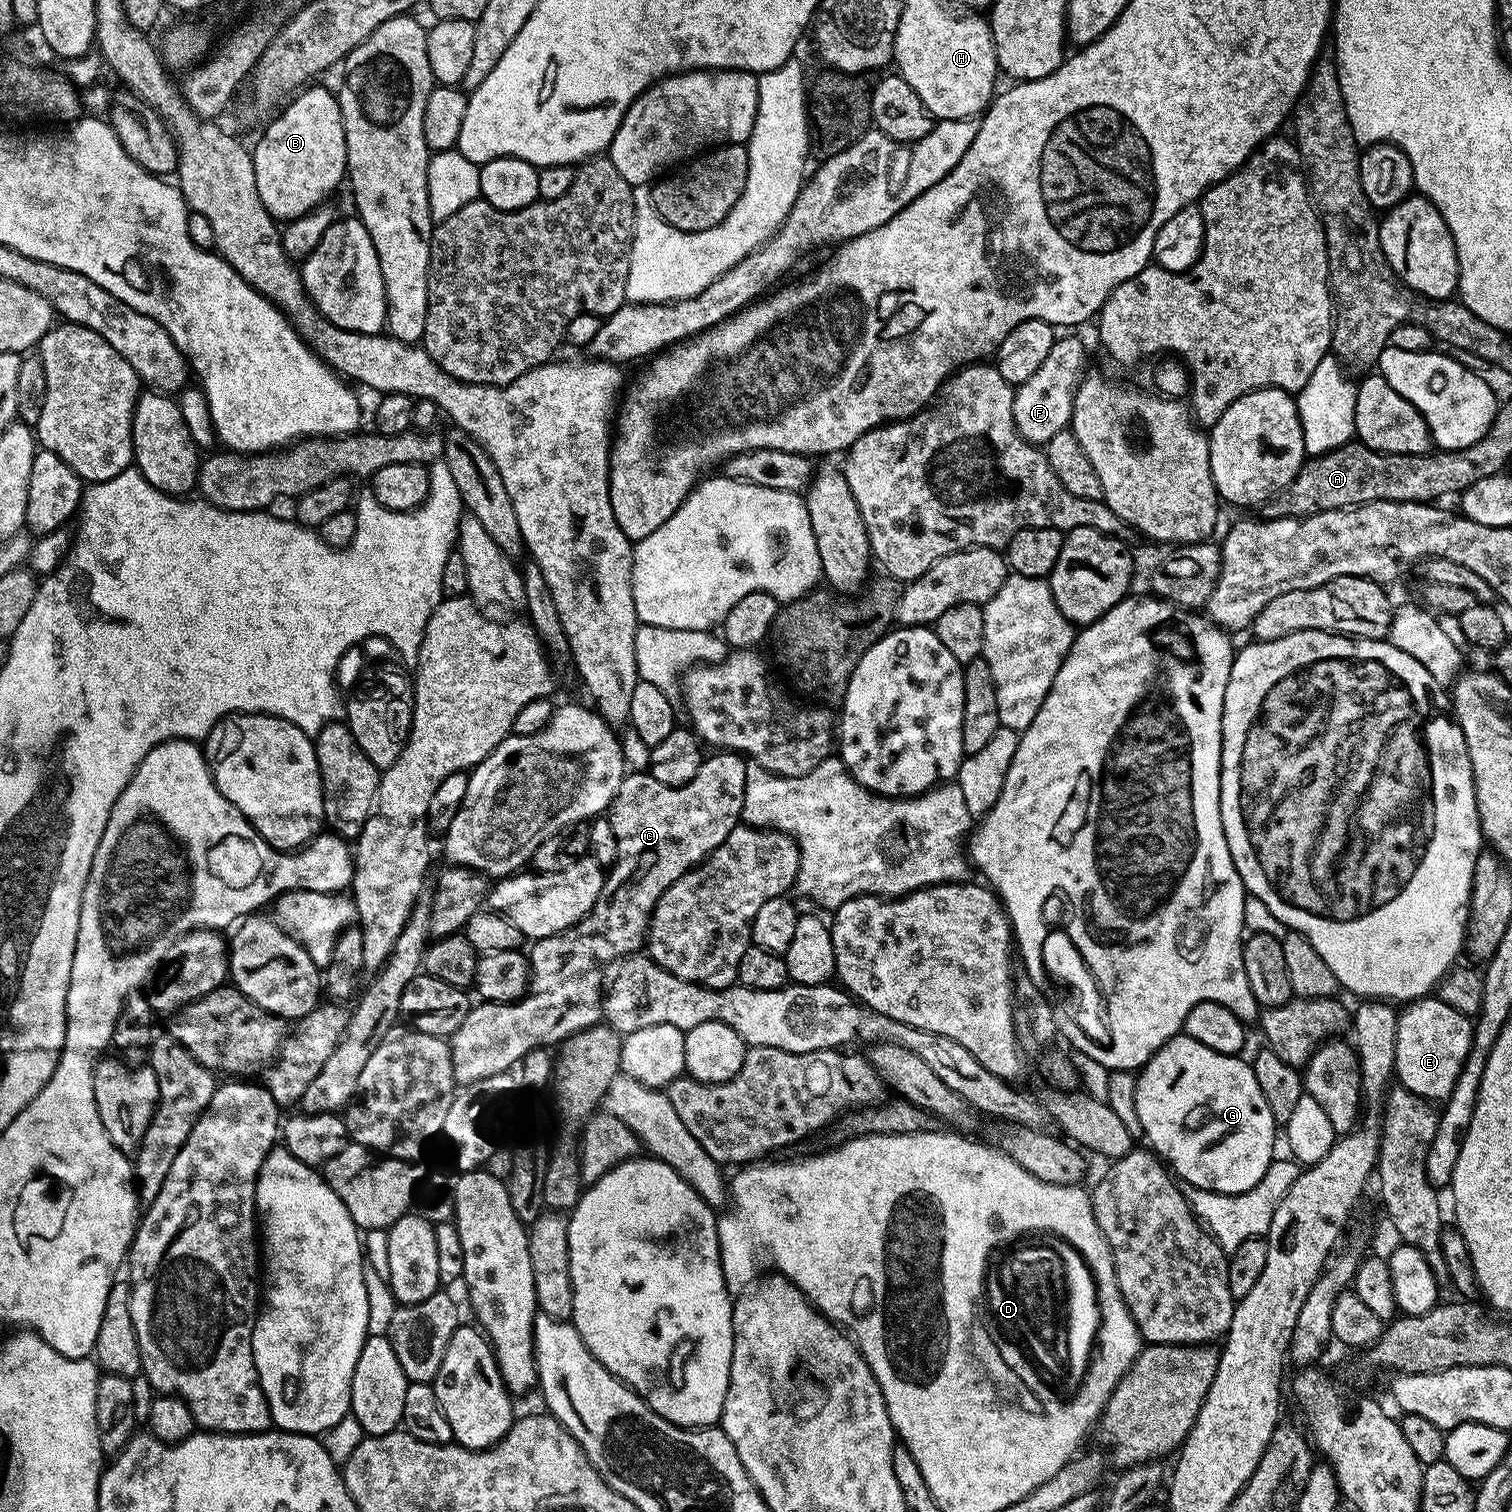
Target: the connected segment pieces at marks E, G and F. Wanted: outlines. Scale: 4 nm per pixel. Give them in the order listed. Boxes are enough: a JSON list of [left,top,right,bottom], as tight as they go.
[[1395,994,1473,1102],[1134,1034,1278,1194],[1014,335,1084,446]]

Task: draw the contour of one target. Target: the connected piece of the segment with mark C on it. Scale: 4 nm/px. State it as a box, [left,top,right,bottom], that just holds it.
[448,750,749,1085]

